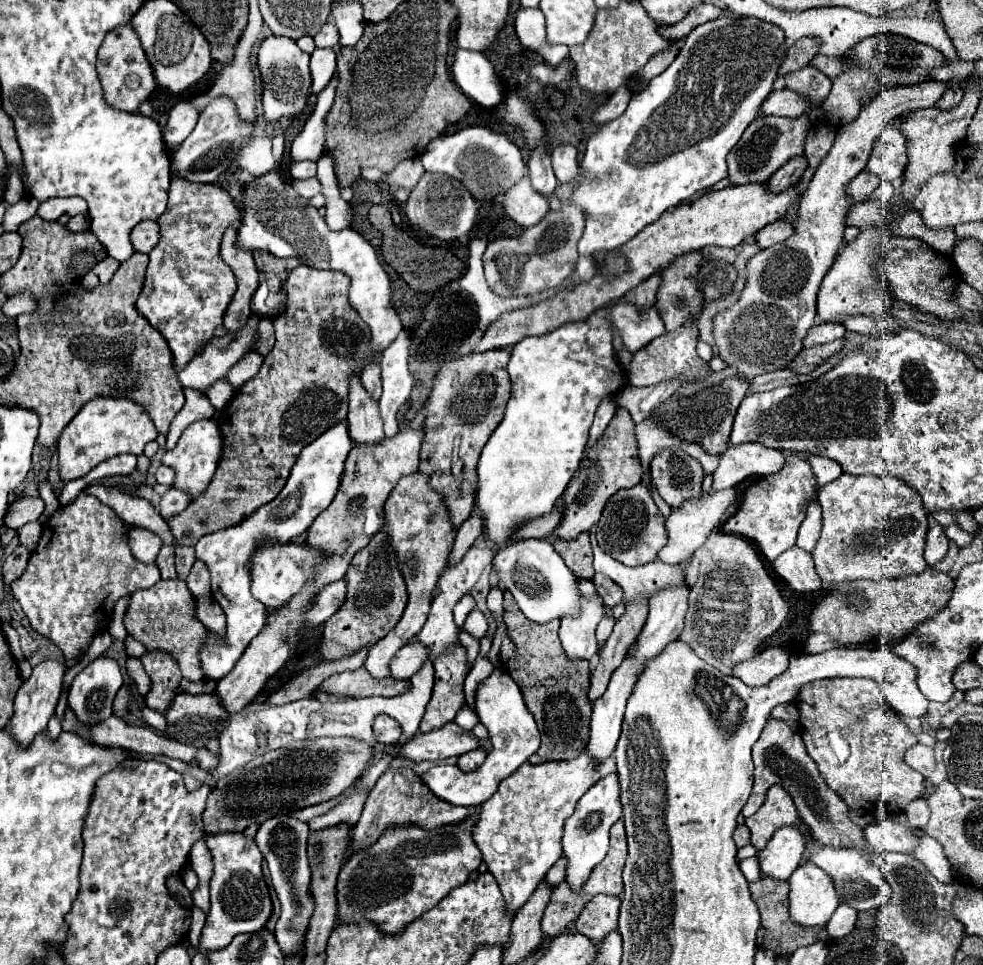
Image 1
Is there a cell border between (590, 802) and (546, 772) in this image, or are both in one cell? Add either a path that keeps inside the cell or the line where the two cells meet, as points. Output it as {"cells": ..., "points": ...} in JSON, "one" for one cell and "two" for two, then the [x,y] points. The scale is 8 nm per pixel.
{"cells":"two","points":[[563,856],[562,838],[565,821],[574,813],[579,799],[599,779],[602,779],[609,773],[616,772]]}

